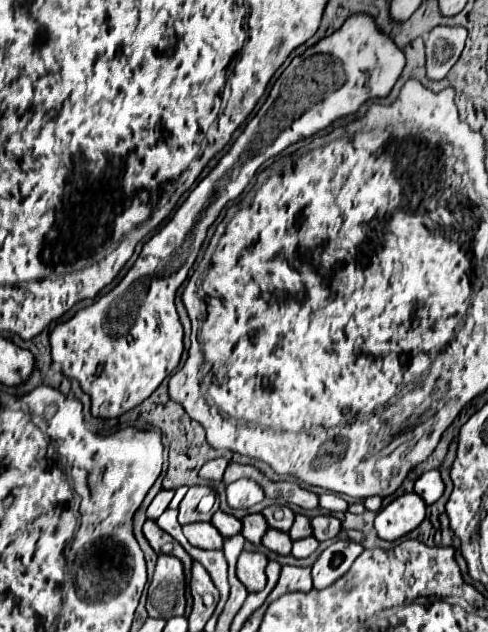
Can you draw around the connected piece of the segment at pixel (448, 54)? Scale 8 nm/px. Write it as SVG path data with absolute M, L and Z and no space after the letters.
M436 26L426 40L426 72L430 80L442 80L464 50L466 30L460 26Z

